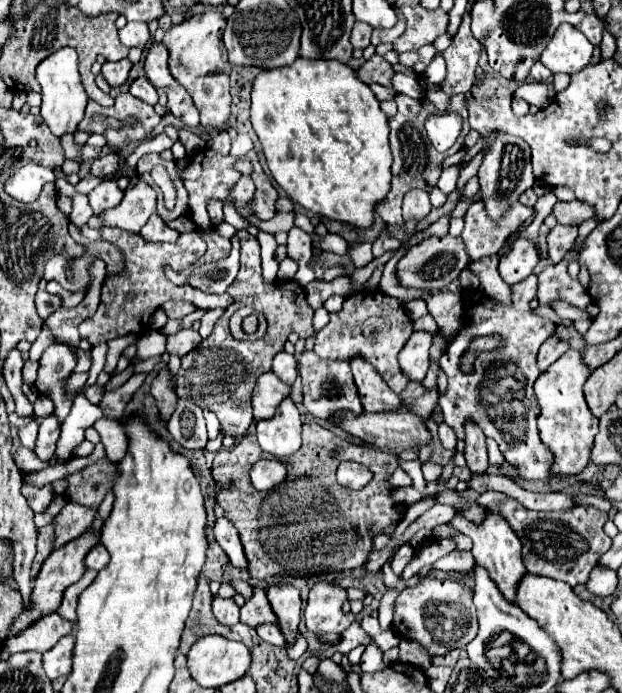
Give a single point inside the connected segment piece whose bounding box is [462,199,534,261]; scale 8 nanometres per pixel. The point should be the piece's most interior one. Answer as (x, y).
(483, 237)

